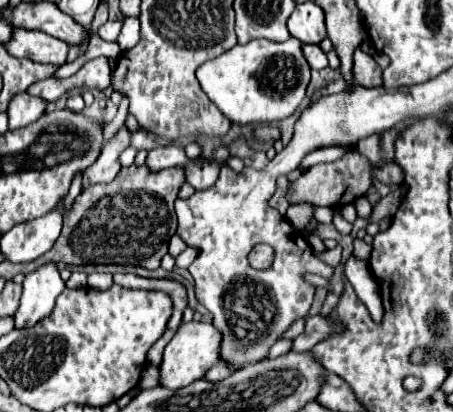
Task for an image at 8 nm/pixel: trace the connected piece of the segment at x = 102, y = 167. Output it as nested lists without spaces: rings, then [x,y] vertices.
[[[120,130],[102,150],[102,154],[98,156],[98,160],[88,166],[88,172],[84,172],[84,180],[82,180],[82,188],[94,184],[94,182],[110,182],[118,170],[120,170],[120,162],[118,162],[118,154],[128,148],[130,136],[128,130]]]

